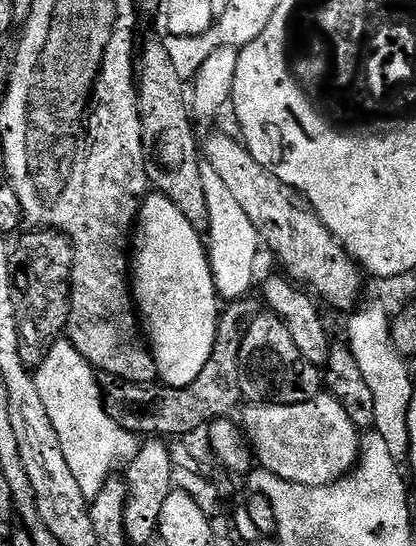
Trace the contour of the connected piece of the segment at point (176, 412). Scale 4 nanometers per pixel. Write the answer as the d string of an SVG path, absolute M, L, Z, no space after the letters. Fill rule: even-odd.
M245 296L229 301L220 315L216 343L211 360L202 368L198 380L186 388L174 388L156 382L131 382L113 374L101 373L100 392L104 396L104 410L126 430L140 436L186 436L205 427L218 418L227 418L242 402L240 392L240 339L244 331L262 313L259 297Z

